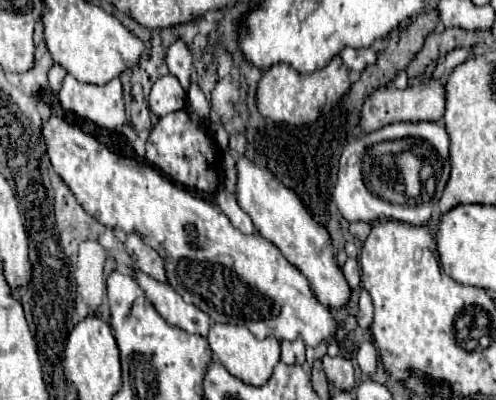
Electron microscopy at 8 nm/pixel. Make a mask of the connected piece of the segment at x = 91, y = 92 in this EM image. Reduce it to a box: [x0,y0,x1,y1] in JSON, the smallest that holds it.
[58,74,126,130]

